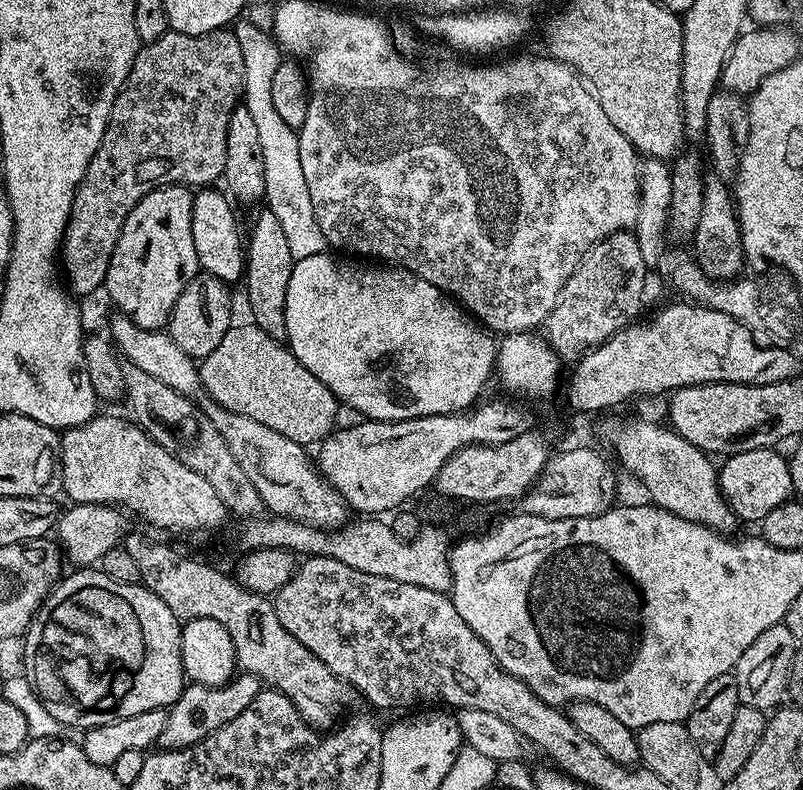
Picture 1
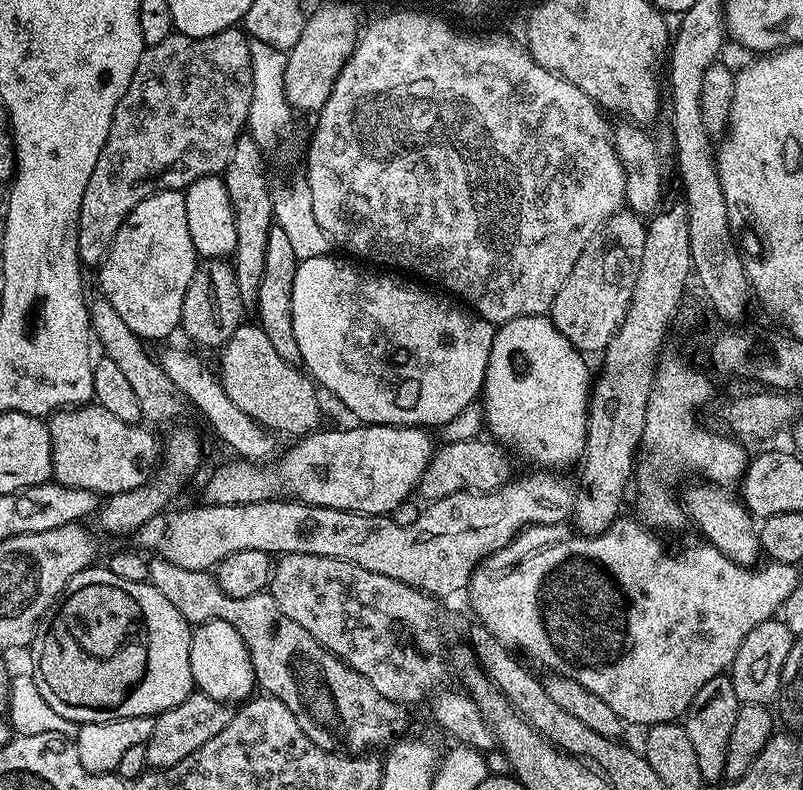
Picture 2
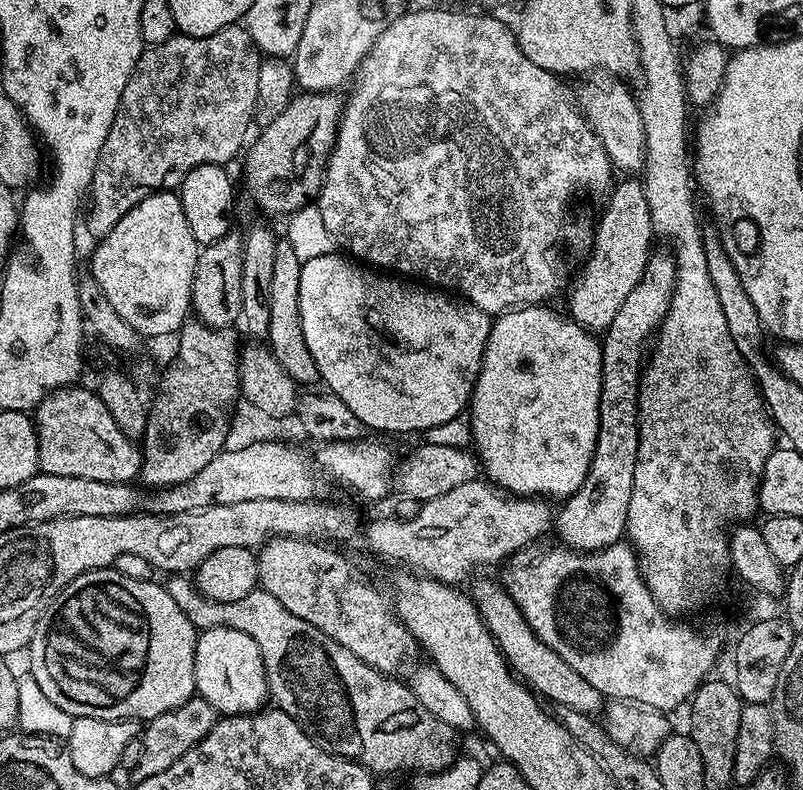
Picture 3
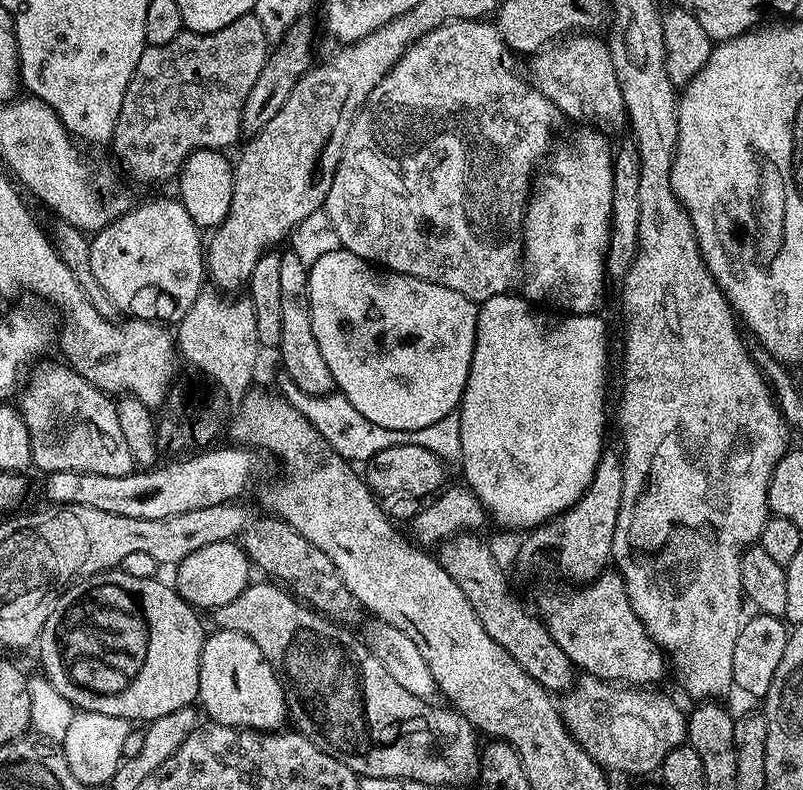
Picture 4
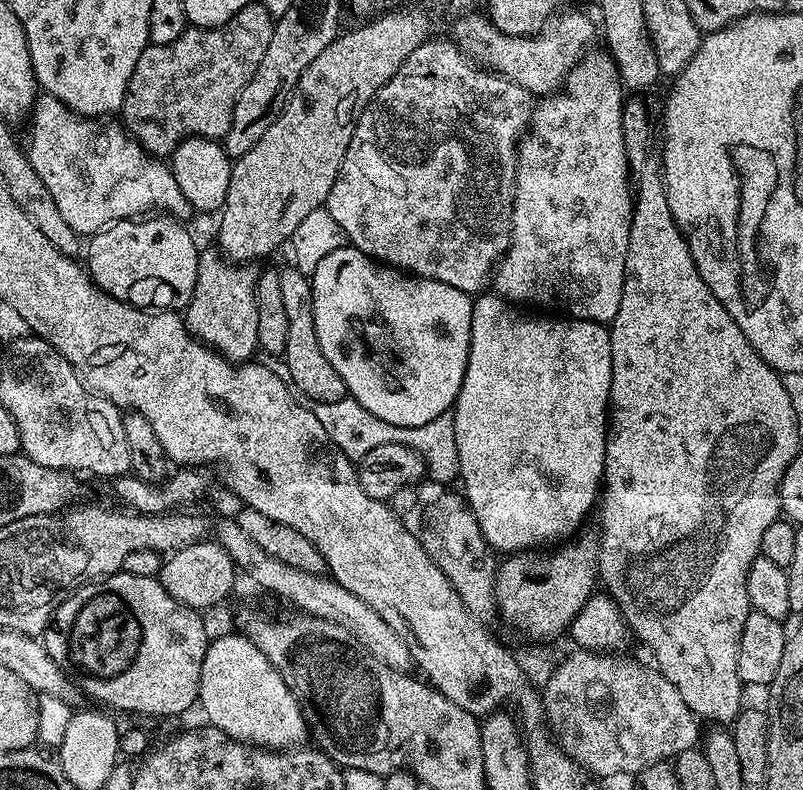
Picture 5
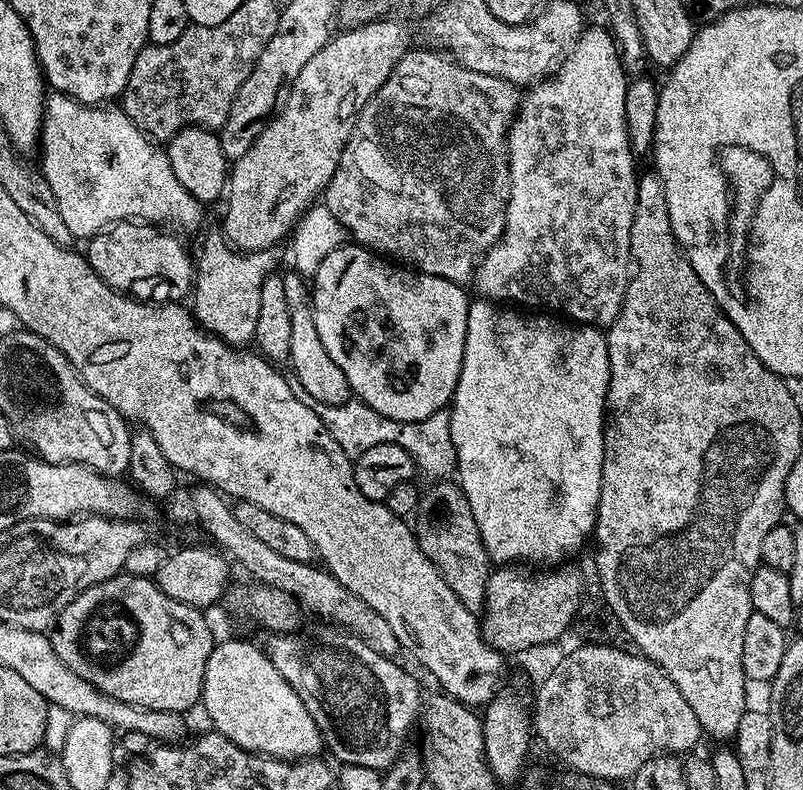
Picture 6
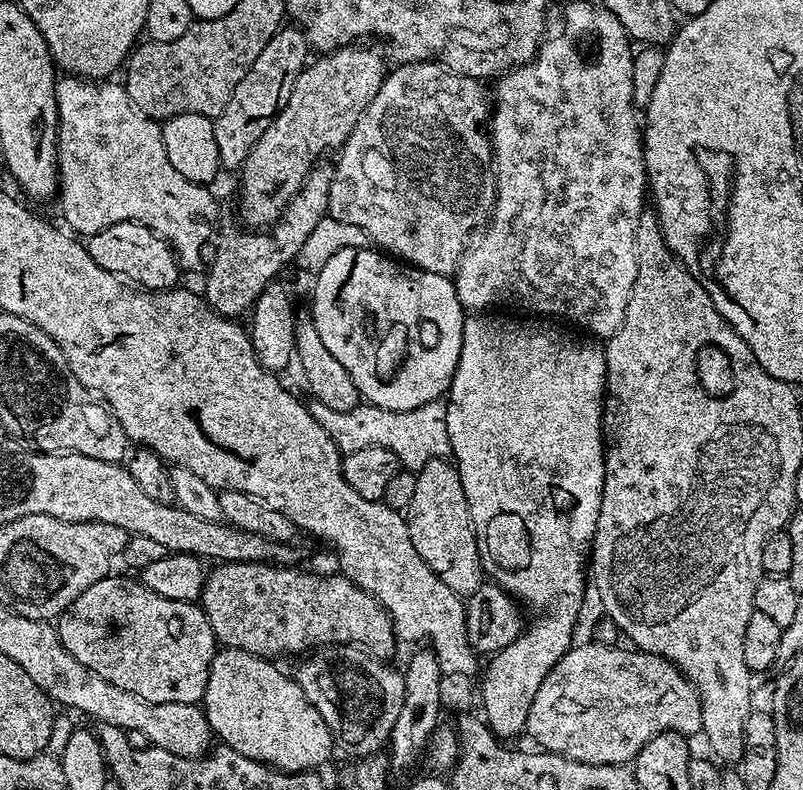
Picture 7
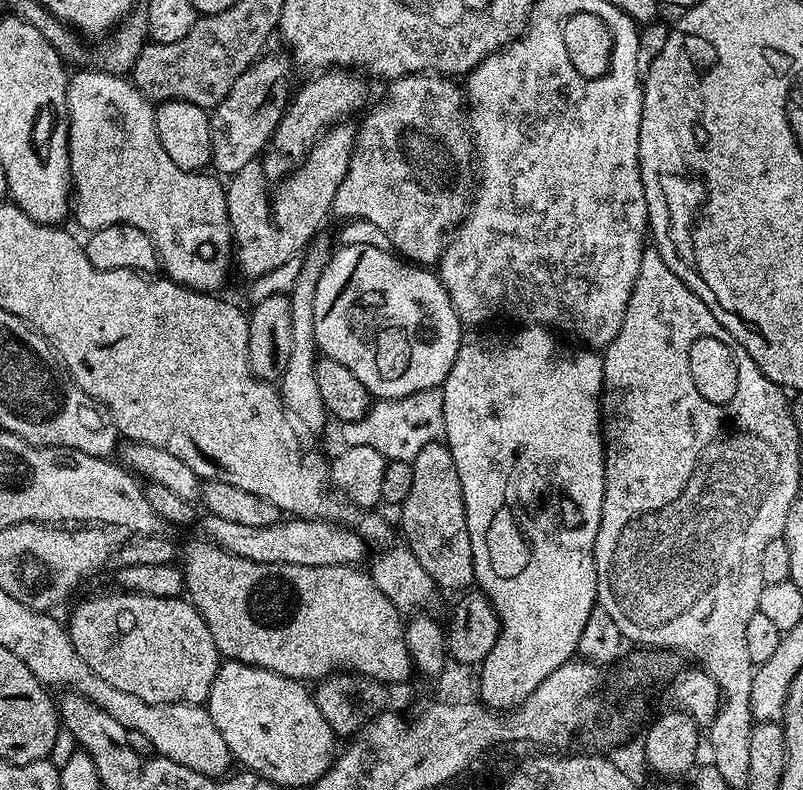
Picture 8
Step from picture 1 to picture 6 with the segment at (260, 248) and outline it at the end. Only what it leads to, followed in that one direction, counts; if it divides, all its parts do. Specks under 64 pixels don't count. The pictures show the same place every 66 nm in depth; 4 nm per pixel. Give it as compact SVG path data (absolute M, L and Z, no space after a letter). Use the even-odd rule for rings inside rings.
M290 270L283 275L286 304L290 311L290 365L292 364L293 375L299 378L299 382L305 387L315 401L324 405L338 406L348 403L352 398L349 382L342 370L335 365L334 360L326 354L325 347L318 335L317 326L314 323L312 294L305 277L298 272Z

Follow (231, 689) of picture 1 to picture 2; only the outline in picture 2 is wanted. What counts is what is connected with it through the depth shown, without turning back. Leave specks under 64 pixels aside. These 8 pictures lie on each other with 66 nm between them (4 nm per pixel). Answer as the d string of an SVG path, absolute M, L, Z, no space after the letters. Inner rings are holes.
M194 690L188 695L186 702L178 702L178 706L160 713L154 719L154 730L146 744L146 762L149 769L174 766L182 762L186 754L194 754L194 750L206 746L206 742L210 742L214 734L219 734L230 723L233 711L231 703L215 700L204 692Z

